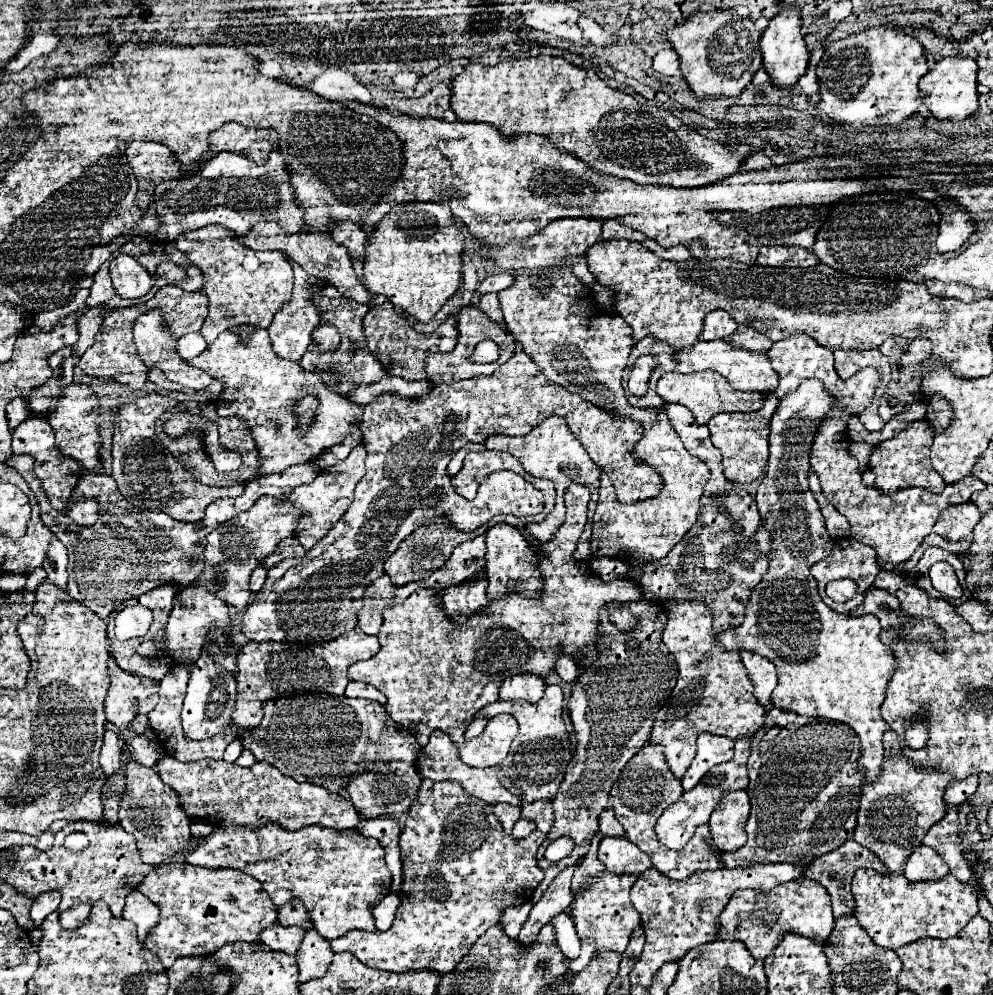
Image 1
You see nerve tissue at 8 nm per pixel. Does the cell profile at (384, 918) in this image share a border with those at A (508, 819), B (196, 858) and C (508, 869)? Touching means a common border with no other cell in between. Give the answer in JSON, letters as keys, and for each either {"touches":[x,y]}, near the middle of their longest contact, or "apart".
{"A":"apart","B":{"touches":[373,906]},"C":{"touches":[394,915]}}

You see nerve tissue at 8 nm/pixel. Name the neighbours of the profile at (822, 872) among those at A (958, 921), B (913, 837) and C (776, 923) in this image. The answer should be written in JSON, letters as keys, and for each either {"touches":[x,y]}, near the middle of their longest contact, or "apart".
{"A":{"touches":[852,878]},"B":{"touches":[872,853]},"C":{"touches":[826,891]}}

